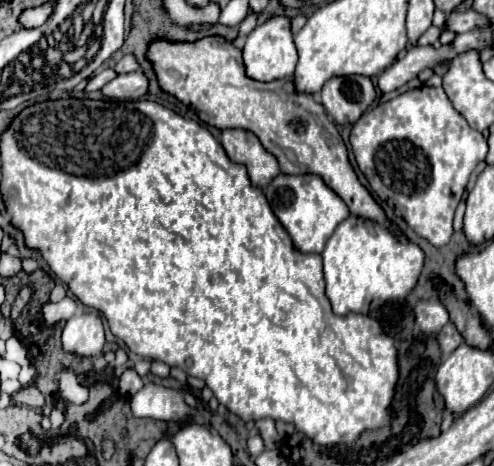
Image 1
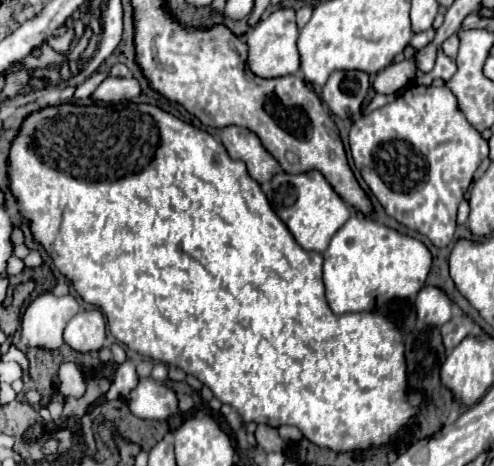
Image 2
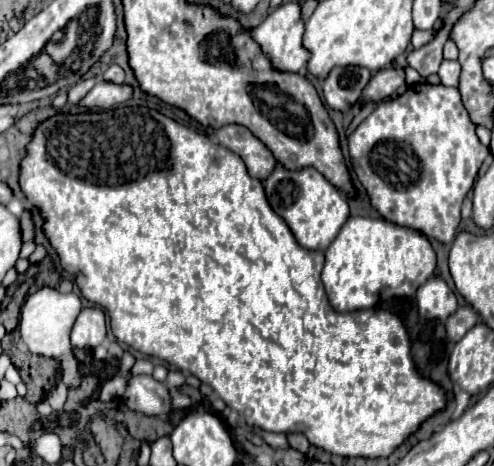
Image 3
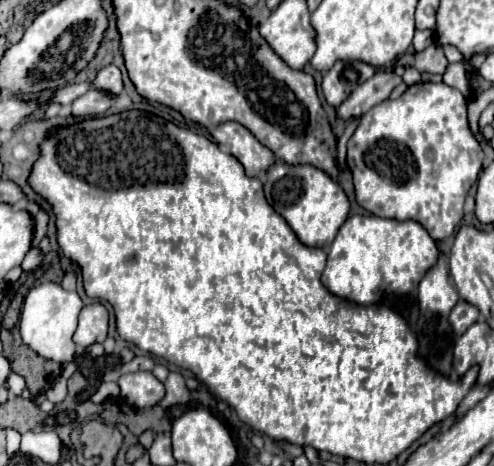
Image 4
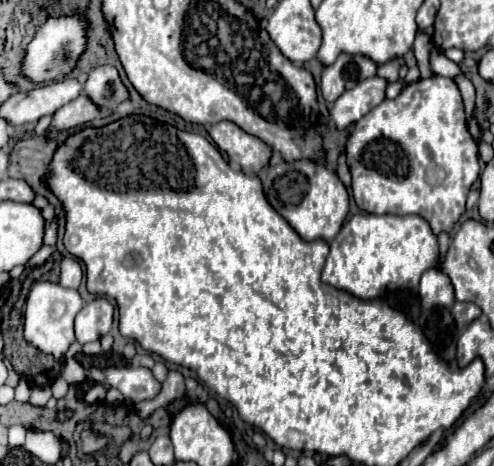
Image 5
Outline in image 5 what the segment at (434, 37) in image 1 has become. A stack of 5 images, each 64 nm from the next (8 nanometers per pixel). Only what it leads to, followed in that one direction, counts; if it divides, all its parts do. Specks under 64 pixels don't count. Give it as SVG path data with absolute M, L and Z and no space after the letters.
M418 32L416 40L414 40L414 54L416 54L416 62L418 68L422 72L422 76L432 76L432 68L430 68L430 50L432 50L432 38Z

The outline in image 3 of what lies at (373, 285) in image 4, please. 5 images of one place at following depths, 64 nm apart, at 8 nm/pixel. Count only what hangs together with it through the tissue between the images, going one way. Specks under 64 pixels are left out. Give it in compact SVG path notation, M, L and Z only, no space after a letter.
M350 216L342 230L338 232L336 240L326 250L326 264L322 270L322 284L326 288L328 300L338 312L348 310L360 310L360 308L372 308L379 306L388 298L400 298L400 296L414 296L418 286L424 284L436 270L436 252L430 244L430 240L416 232L414 228L404 228L380 218L364 218L364 216Z

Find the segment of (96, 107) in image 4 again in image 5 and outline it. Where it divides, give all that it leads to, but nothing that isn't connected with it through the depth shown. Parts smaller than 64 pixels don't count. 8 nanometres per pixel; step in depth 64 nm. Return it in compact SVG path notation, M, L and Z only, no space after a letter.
M78 96L76 100L68 102L66 106L58 108L54 112L54 118L48 126L48 132L46 132L44 140L52 140L58 134L74 130L74 128L82 128L88 122L92 122L96 116L98 116L98 108L86 96Z

